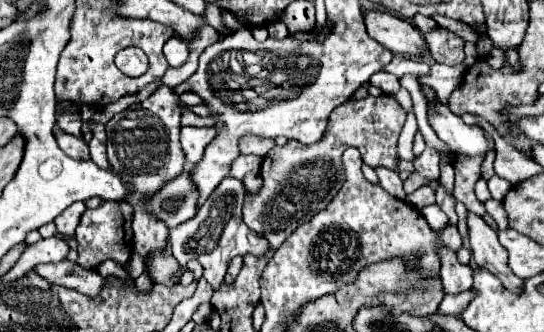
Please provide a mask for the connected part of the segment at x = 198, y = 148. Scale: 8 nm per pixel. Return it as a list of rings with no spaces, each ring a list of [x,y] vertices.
[[[182,127],[182,133],[180,133],[180,143],[182,143],[182,149],[186,153],[186,161],[196,165],[202,161],[202,155],[204,155],[204,149],[206,145],[218,135],[218,131],[214,127]]]

